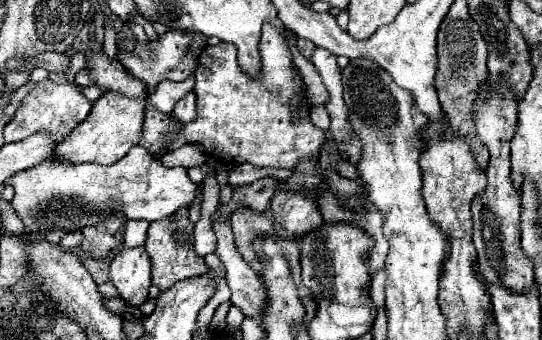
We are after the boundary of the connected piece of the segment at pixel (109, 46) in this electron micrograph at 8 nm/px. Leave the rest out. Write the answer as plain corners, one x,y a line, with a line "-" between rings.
110,26
110,28
106,30
106,40
104,40
104,48
102,48
102,52
104,52
108,58
116,58
116,50
118,50
118,40
116,40
116,32
114,32
114,28

